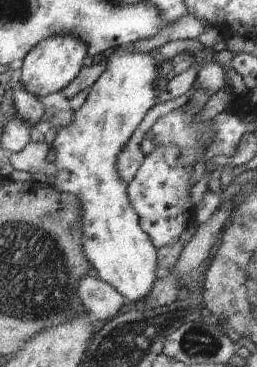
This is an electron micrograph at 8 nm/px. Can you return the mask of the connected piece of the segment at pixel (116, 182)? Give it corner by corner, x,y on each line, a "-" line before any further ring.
118,47
107,54
104,72
89,88
88,96
80,110
75,111
72,124
62,127
50,147
54,148
57,168
54,188
79,198
82,205
83,235
81,245
84,254
98,271
98,278
113,286
120,294
132,302
142,303
151,293
153,284
158,280
157,248
150,237
142,230
138,215
129,203
127,185
121,181
115,170
118,154
127,143
130,135
144,120
146,113
157,102
156,88
159,65
149,53
131,51

